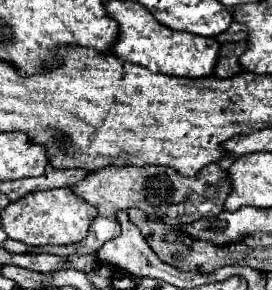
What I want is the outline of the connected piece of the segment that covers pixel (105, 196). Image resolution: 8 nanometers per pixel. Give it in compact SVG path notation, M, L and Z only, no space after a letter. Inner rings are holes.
M210 163L202 167L196 177L184 177L172 167L164 165L148 165L148 167L102 167L98 171L88 173L80 183L72 185L70 191L88 201L90 205L96 205L98 217L94 221L92 231L88 231L88 237L80 243L80 247L54 247L54 255L88 255L96 253L106 241L120 235L120 223L116 223L116 211L128 211L128 209L140 209L150 219L162 221L166 225L184 225L192 223L200 217L208 217L208 197L202 195L204 185L224 183L224 189L218 191L218 197L222 201L226 199L230 187L226 181L226 169L222 169L218 163ZM110 219L110 221L108 221Z

